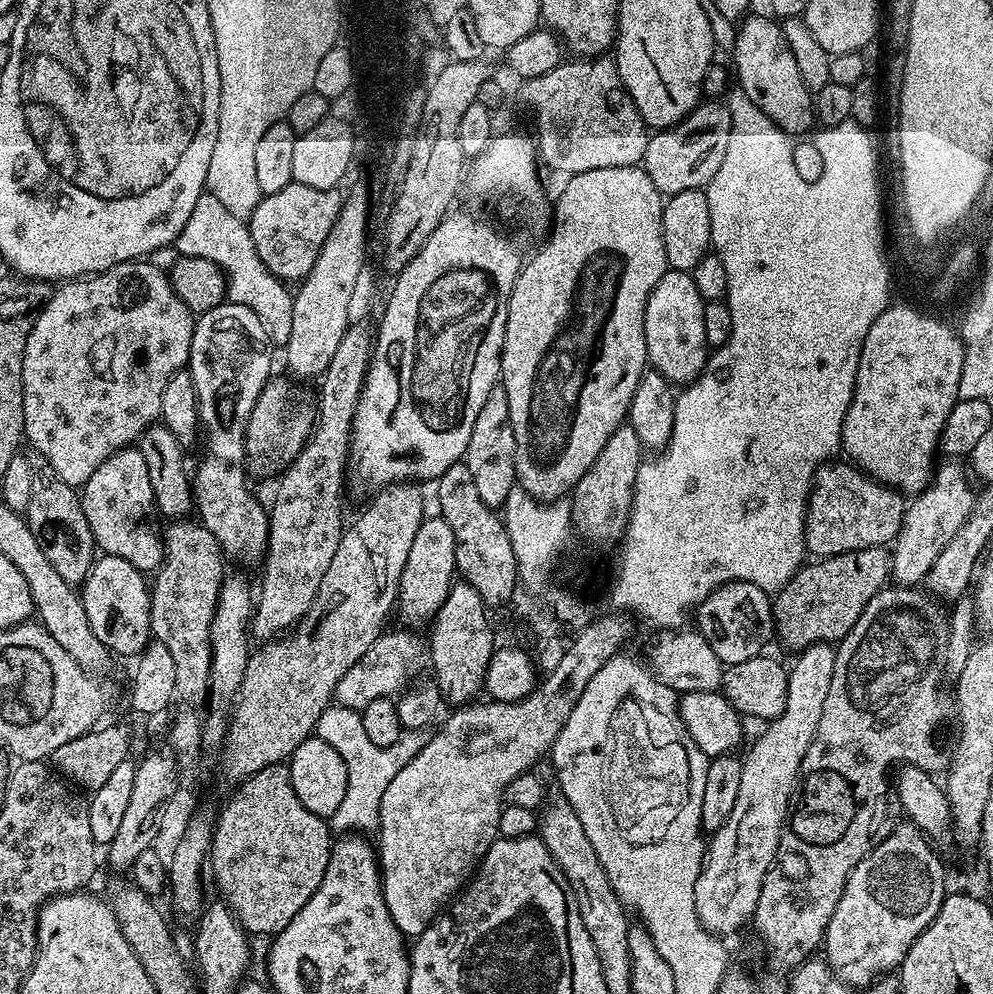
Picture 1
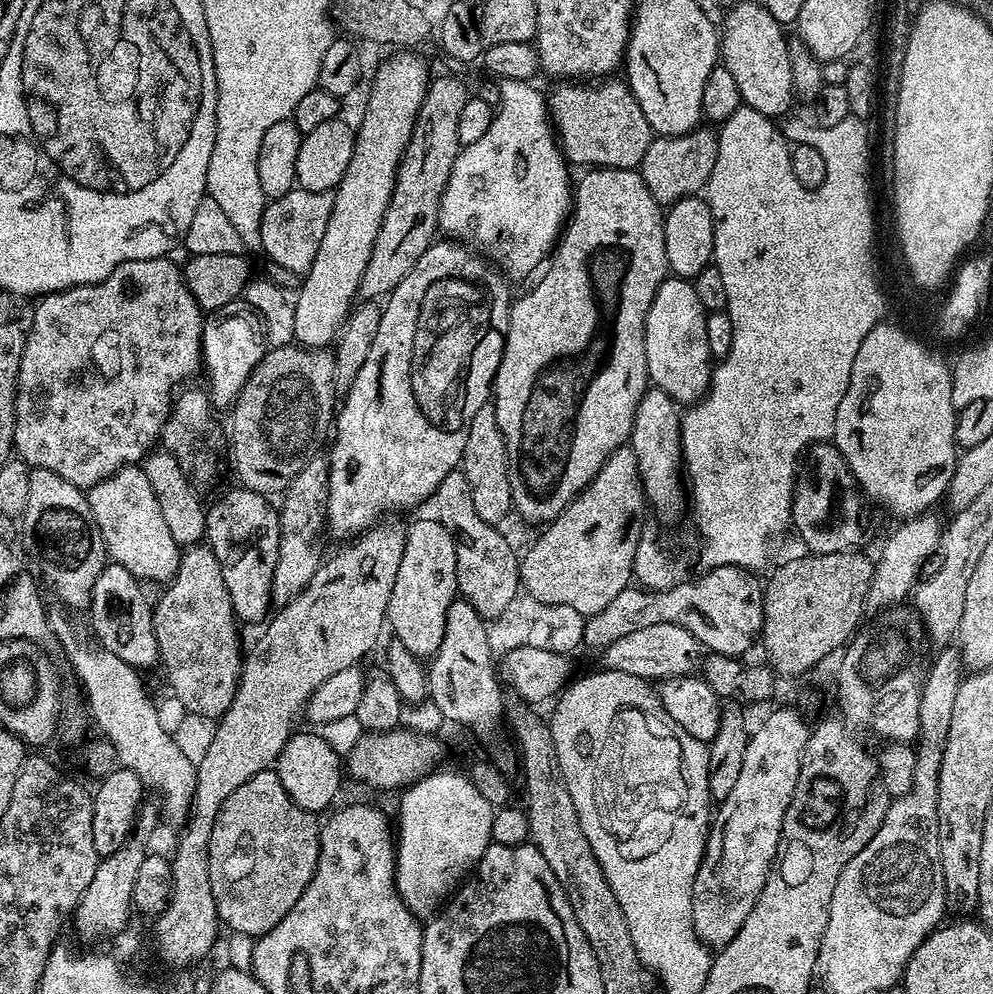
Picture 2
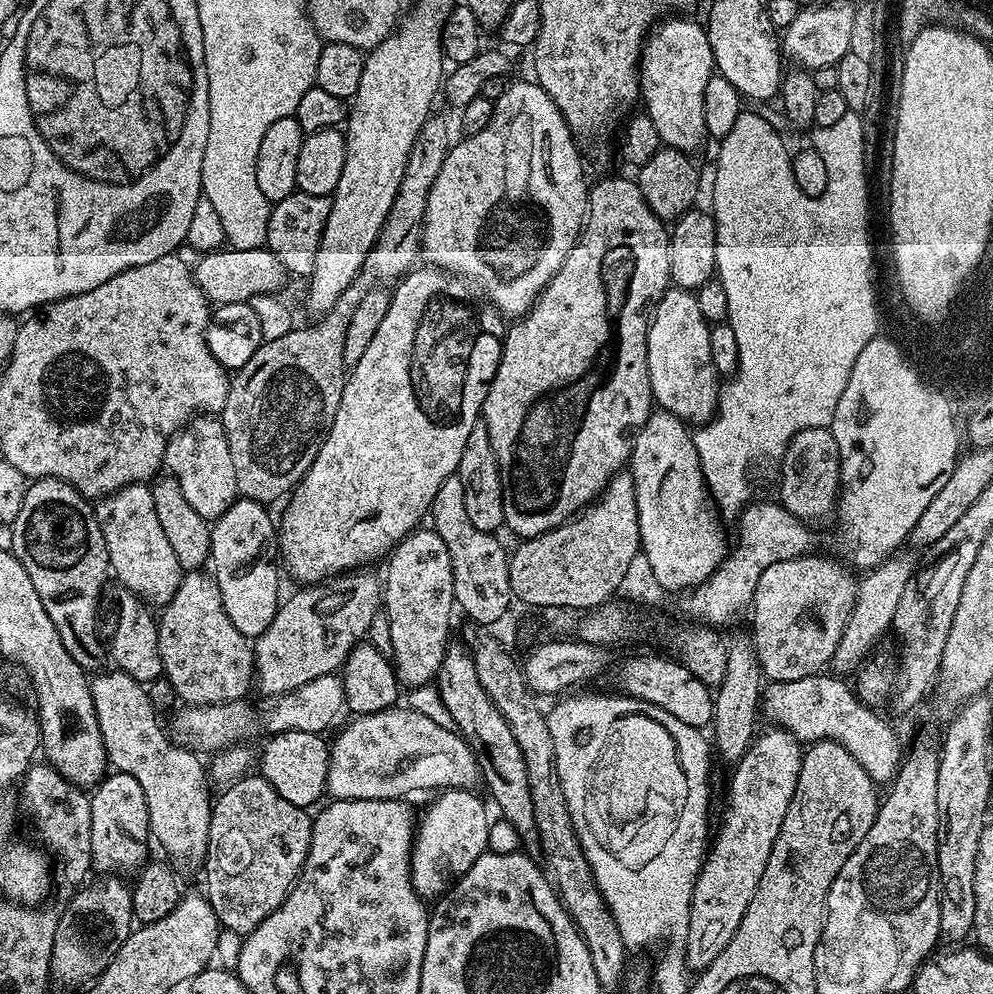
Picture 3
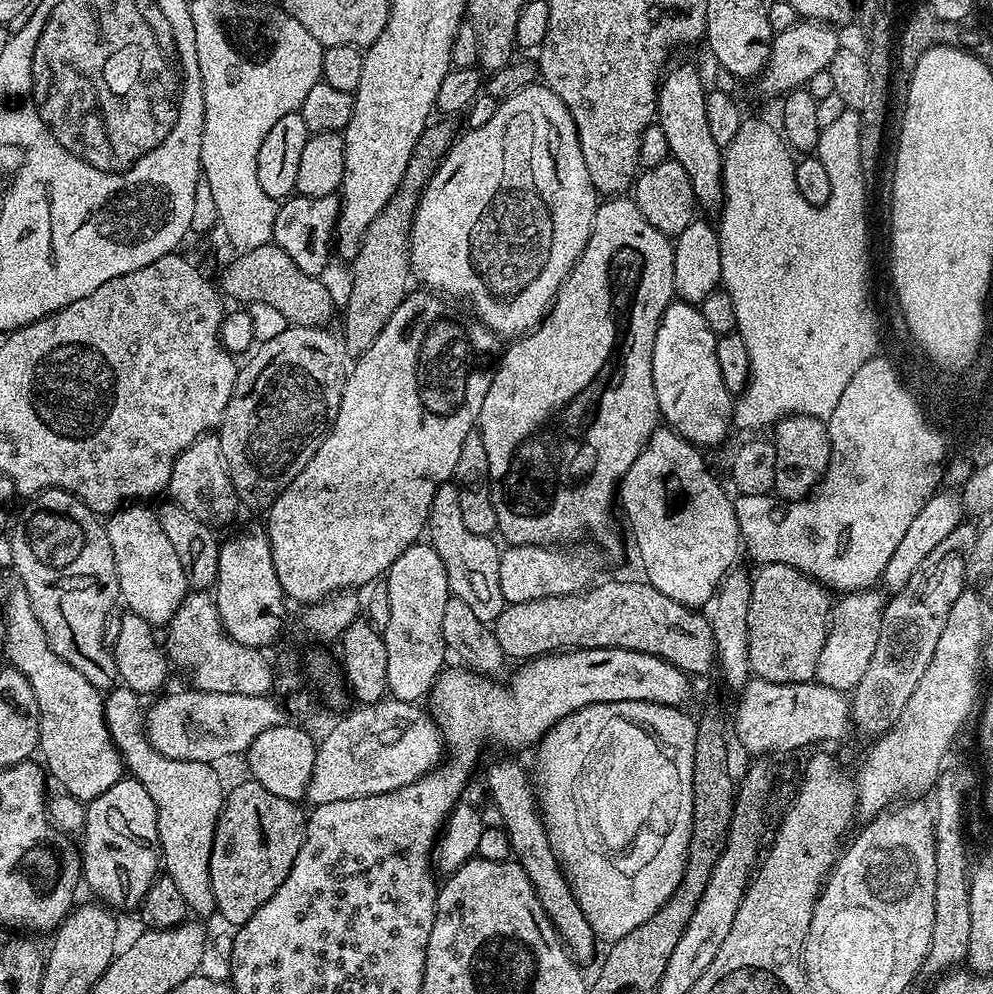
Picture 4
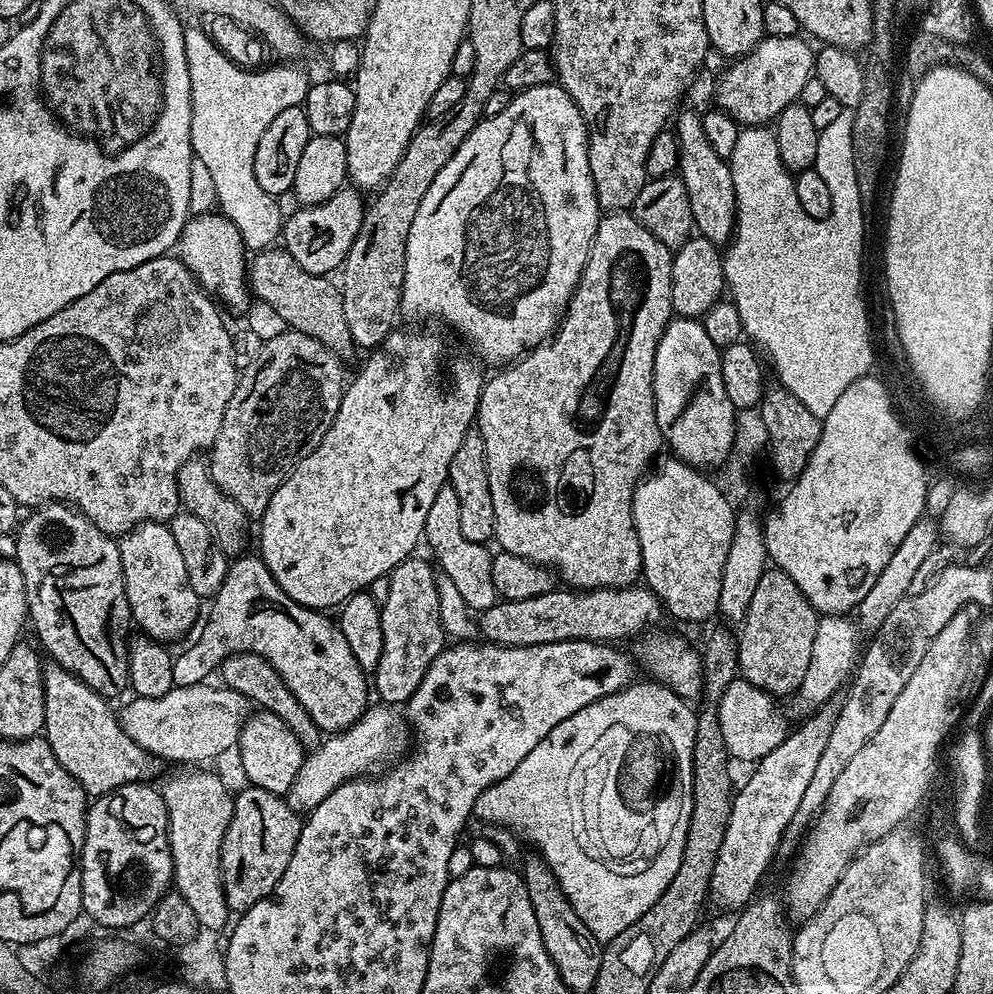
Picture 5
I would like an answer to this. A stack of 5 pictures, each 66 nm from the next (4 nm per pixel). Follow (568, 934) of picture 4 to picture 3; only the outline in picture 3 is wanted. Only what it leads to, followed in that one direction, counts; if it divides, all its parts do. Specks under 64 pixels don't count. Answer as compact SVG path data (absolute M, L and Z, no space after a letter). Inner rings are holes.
M449 643L438 673L439 684L440 700L444 703L449 718L453 720L451 723L472 747L480 767L483 787L488 787L488 792L500 811L497 813L514 826L525 849L539 849L540 836L536 832L534 808L530 802L530 782L526 782L526 758L522 758L522 750L518 750L518 742L514 739L514 734L510 734L506 718L502 718L498 706L494 706L486 690L482 688L472 653L463 643Z

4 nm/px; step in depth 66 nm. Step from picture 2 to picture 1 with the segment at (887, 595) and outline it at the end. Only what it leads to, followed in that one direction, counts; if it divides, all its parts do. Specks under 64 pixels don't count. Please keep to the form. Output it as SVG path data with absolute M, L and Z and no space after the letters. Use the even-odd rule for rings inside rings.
M944 462L935 469L932 482L915 497L916 500L904 509L904 522L890 548L892 558L891 579L900 586L916 586L927 577L934 566L938 554L946 550L946 542L962 530L966 518L976 505L977 493L972 492L972 484L968 481L969 469L963 468L960 462Z

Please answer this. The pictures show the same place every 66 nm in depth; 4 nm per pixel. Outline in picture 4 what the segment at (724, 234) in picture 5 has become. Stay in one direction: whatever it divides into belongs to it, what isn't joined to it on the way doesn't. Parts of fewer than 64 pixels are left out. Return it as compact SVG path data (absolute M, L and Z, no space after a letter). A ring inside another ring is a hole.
M680 64L665 71L656 98L656 120L666 134L671 159L677 160L690 178L697 205L703 211L719 213L724 203L724 157L706 123L706 87L694 65Z

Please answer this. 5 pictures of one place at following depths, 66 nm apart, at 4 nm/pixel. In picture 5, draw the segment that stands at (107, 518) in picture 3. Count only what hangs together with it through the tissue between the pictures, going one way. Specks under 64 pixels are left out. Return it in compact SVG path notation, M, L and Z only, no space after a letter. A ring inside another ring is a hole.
M164 522L140 524L137 528L131 528L118 540L120 557L122 558L122 574L126 586L126 598L128 599L128 614L133 625L136 624L141 633L152 640L169 642L184 636L192 627L195 629L196 615L200 612L201 597L194 594L190 586L190 578L186 578L186 565L178 545L174 542L174 534L171 527Z

